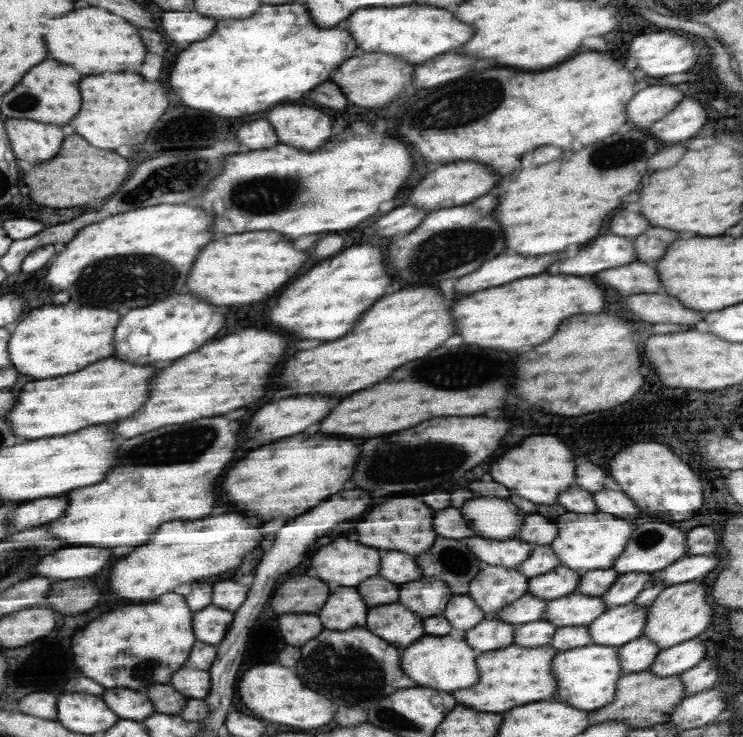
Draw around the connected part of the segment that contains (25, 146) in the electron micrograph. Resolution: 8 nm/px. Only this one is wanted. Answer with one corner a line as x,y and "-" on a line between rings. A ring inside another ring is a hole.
7,117
5,120
10,144
14,144
14,152
18,152
20,160
40,164
54,158
60,150
64,140
64,130
60,125
32,119

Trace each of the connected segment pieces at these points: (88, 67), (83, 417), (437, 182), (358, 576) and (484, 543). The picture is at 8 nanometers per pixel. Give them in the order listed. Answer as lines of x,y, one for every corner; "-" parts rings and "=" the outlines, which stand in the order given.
94,6
50,20
44,42
54,60
62,60
62,64
78,68
78,72
84,76
98,76
104,72
138,72
146,56
146,48
132,24
108,10
=
106,358
70,376
26,382
16,396
14,410
10,410
4,420
14,428
14,436
24,440
64,436
86,426
116,422
134,414
142,406
148,396
146,390
152,374
156,374
154,368
140,368
118,358
=
458,162
458,164
446,164
446,166
438,166
436,170
432,170
430,174
424,176
424,180
420,180
410,196
408,202
414,204
416,208
424,208
427,212
436,211
438,208
450,208
450,206
462,206
472,202
474,198
480,198
484,194
490,192
490,188
494,188
498,180
498,174
490,174
490,168
482,166
482,164
474,164
474,162
=
338,538
312,556
316,576
336,586
358,586
362,580
376,576
378,566
380,550
348,538
=
473,534
464,539
466,546
474,552
478,560
504,568
518,568
532,551
532,544
520,542
520,539
492,540

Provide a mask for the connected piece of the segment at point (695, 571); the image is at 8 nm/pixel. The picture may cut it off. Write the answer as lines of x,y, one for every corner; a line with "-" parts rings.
710,554
684,555
670,566
659,570
659,572
652,573
651,582
660,582
666,587
694,581
701,582
710,572
714,572
720,560
721,558
714,558

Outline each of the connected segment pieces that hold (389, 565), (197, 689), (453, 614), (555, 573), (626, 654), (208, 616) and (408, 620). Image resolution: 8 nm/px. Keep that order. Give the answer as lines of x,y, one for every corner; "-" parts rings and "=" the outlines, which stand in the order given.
396,550
382,552
382,578
394,580
394,584
404,584
418,580
422,576
418,564
409,554
402,554
=
186,665
173,674
169,685
189,699
205,699
212,690
212,677
205,669
=
457,593
450,597
450,602
444,607
441,616
450,622
452,628
467,631
489,615
470,596
465,593
=
558,566
543,575
528,578
528,594
534,594
542,600
554,600
577,592
580,572
=
638,637
618,647
618,660
622,664
622,672
644,672
654,663
660,649
652,640
646,637
=
216,605
194,612
193,631
200,642
217,646
224,642
228,626
232,622
232,612
222,610
=
384,604
370,610
370,620
366,620
370,632
378,632
382,640
389,641
396,648
406,648
412,642
424,637
425,624
422,618
400,604

